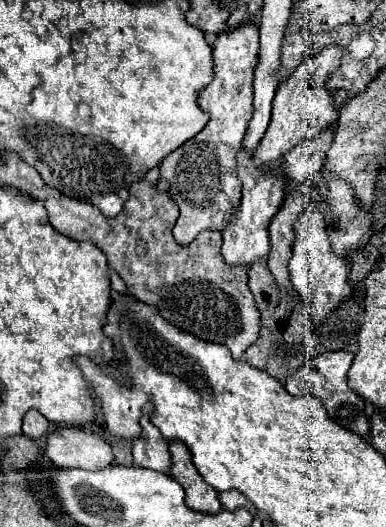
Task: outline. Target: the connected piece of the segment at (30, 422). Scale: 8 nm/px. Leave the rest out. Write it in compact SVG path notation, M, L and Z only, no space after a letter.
M29 410L23 418L23 434L27 434L29 438L41 438L45 436L49 430L49 420L37 412L37 410Z

